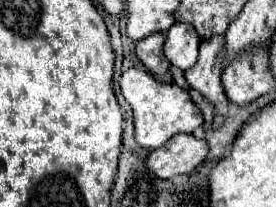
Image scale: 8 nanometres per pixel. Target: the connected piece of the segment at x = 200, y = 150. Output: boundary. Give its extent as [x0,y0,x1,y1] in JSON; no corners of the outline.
[147,134,207,180]

